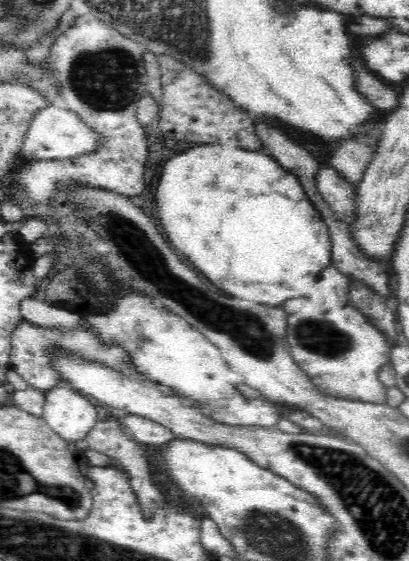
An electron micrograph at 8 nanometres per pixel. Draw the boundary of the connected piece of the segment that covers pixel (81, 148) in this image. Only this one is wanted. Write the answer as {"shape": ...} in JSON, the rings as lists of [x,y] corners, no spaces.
{"shape":[[[49,105],[38,109],[33,120],[29,122],[19,155],[23,160],[34,162],[61,160],[93,152],[101,144],[102,139],[98,138],[98,135],[94,134],[89,127],[86,127],[72,110],[63,106]]]}

